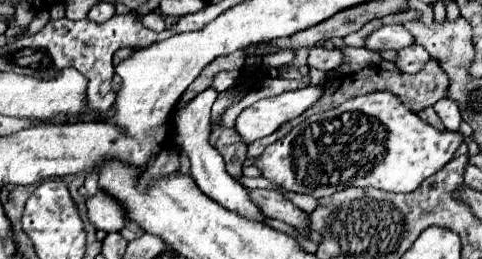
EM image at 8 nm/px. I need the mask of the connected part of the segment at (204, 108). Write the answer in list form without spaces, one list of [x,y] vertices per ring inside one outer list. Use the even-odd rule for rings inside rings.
[[[205,89],[201,91],[197,97],[193,97],[191,101],[187,101],[185,105],[181,105],[179,109],[175,109],[173,115],[173,125],[175,125],[175,147],[185,153],[191,159],[191,177],[193,181],[199,185],[199,189],[207,195],[213,197],[217,203],[225,205],[227,209],[233,209],[237,213],[241,213],[243,217],[249,219],[257,219],[261,221],[261,211],[253,205],[253,201],[247,195],[247,189],[241,187],[225,169],[225,161],[221,157],[221,153],[209,143],[211,137],[211,105],[217,99],[217,91],[215,89]]]

